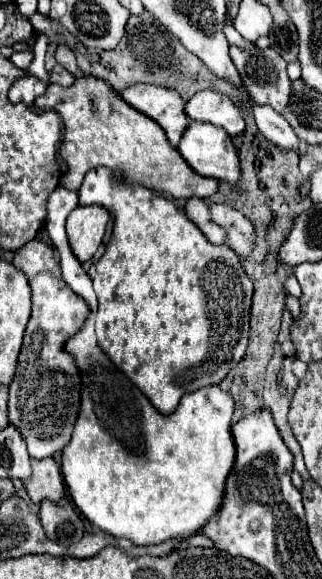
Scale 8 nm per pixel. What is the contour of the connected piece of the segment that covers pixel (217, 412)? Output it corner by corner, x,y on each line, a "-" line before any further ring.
59,184
47,200
47,232
61,254
61,270
63,280
69,288
81,296
89,306
89,316
83,322
83,328
75,332
65,342
65,350
73,356
79,374
81,374
81,406
79,416
71,434
67,448
63,448
63,478
69,488
69,494
75,506
85,514
85,518
101,528
103,532
127,538
139,546
161,544
171,538
189,538
211,518
211,514
219,508
223,498
223,484
227,472
231,472
231,464
235,464
235,444
231,440
231,416
233,416
233,398
223,392
219,386
199,388
179,402
177,410
169,416
159,414
153,404
149,404
147,396
109,360
109,356
99,348
95,338
95,314
97,314
97,296
93,292
93,282
83,270
83,266
73,256
67,236
65,236
65,220
73,208
79,206
79,194
67,190

